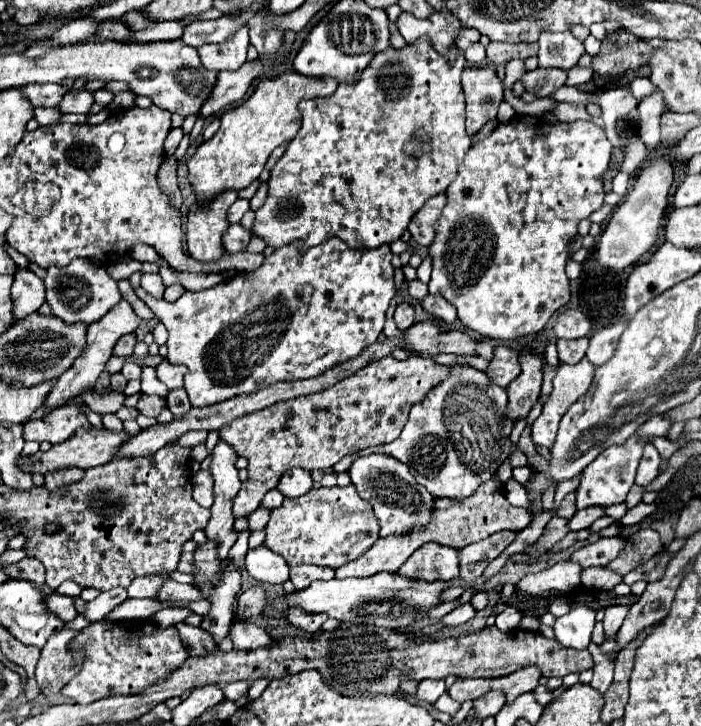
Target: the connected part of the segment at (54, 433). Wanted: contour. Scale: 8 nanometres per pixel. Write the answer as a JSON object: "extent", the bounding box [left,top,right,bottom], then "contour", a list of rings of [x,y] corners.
{"extent":[23,398,93,444],"contour":[[[73,398],[65,406],[51,410],[47,416],[25,422],[23,438],[35,440],[35,442],[47,440],[51,444],[59,444],[59,442],[65,442],[67,438],[75,436],[75,432],[79,428],[91,430],[93,426],[89,424],[89,420],[85,416],[85,404],[79,402],[77,398]]]}

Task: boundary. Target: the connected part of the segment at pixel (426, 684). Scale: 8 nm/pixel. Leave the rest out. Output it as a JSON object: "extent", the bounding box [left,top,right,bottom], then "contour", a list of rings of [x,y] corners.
{"extent":[417,678,445,704],"contour":[[[427,678],[427,680],[421,680],[421,682],[419,682],[417,698],[423,700],[423,702],[431,702],[431,704],[433,704],[443,692],[445,692],[445,682],[443,682],[443,680]]]}

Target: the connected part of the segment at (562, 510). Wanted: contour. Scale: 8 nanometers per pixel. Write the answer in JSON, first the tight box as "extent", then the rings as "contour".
{"extent":[557,492,577,520],"contour":[[[569,492],[569,494],[563,498],[563,502],[561,502],[559,510],[557,510],[557,516],[569,520],[569,518],[573,518],[575,512],[577,512],[577,506],[575,506],[575,492]]]}

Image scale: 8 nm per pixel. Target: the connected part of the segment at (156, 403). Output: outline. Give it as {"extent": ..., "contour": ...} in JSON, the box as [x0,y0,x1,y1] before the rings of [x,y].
{"extent":[137,394,167,418],"contour":[[[143,394],[139,398],[139,402],[137,402],[137,410],[143,416],[147,416],[147,418],[157,418],[165,406],[167,406],[167,402],[161,396],[147,396],[147,394]]]}

